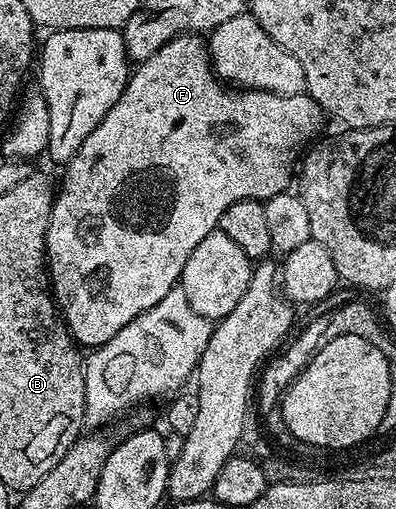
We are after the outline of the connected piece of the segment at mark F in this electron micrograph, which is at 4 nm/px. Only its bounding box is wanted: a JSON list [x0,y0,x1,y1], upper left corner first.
[46,32,324,347]

